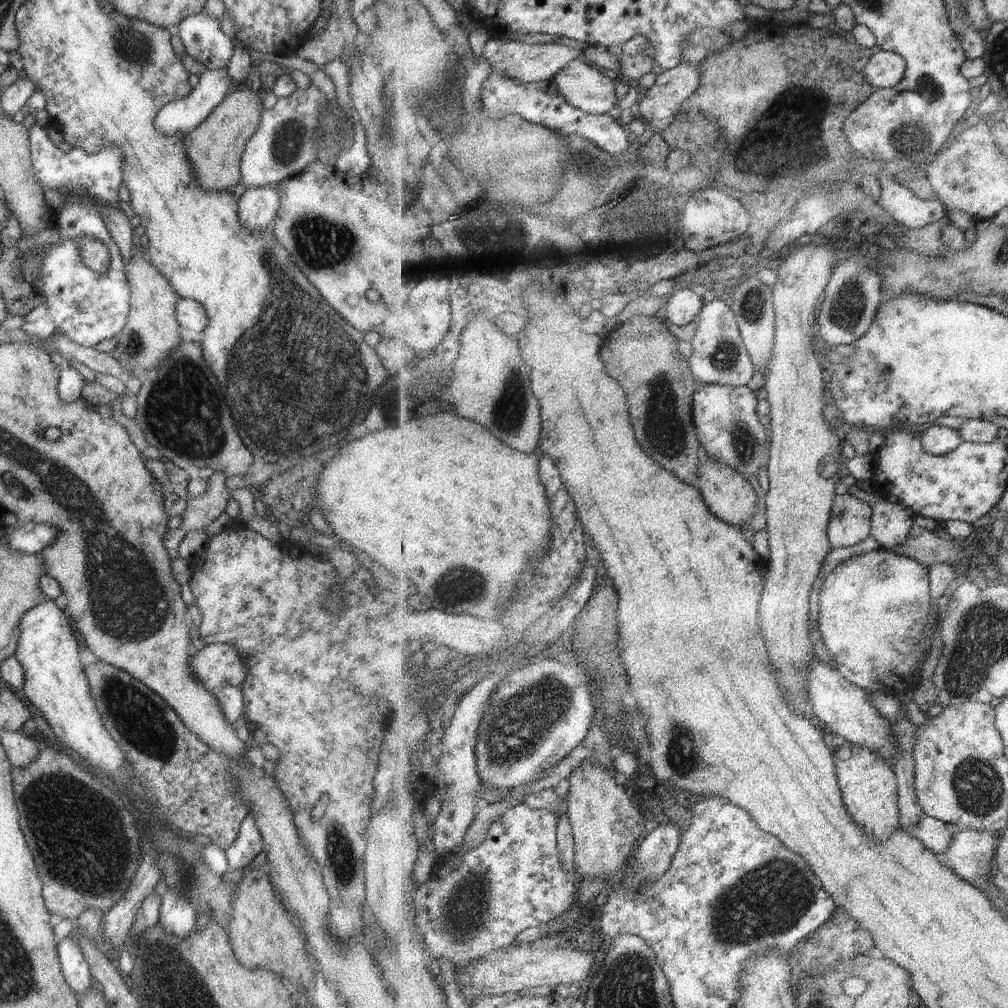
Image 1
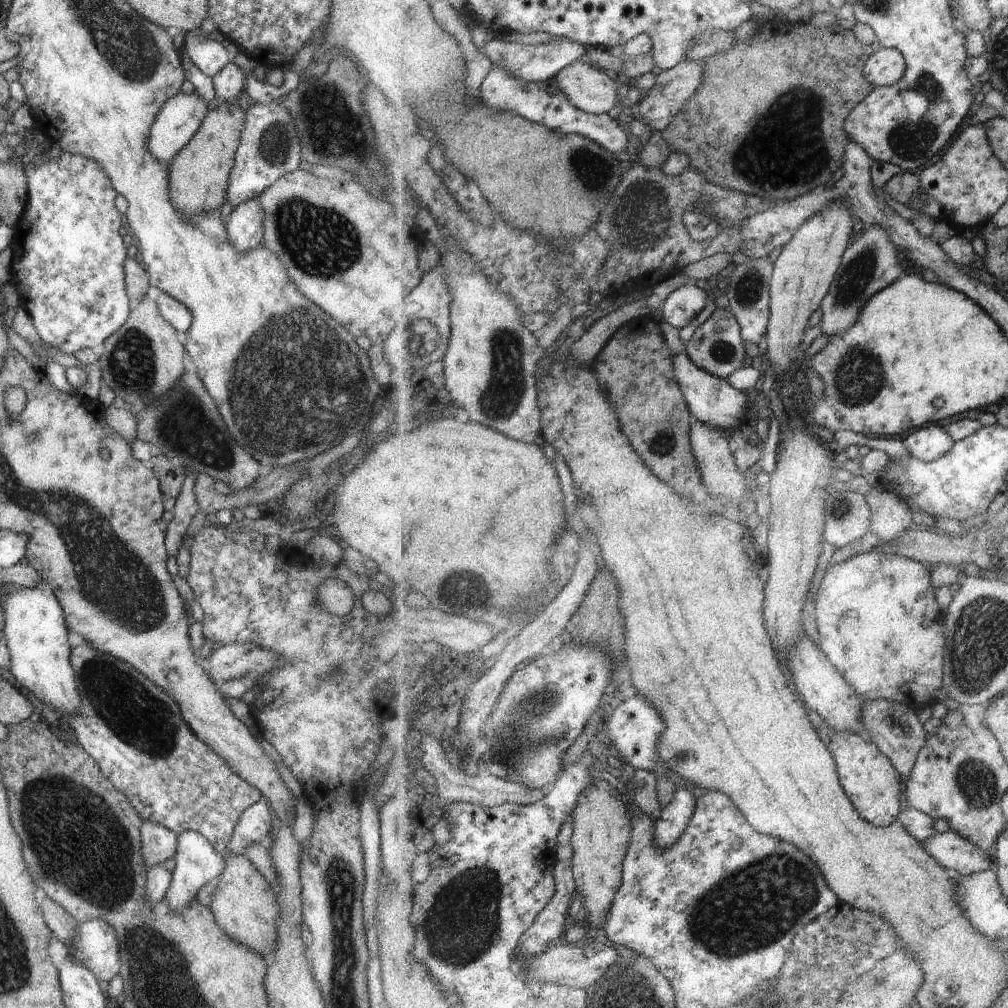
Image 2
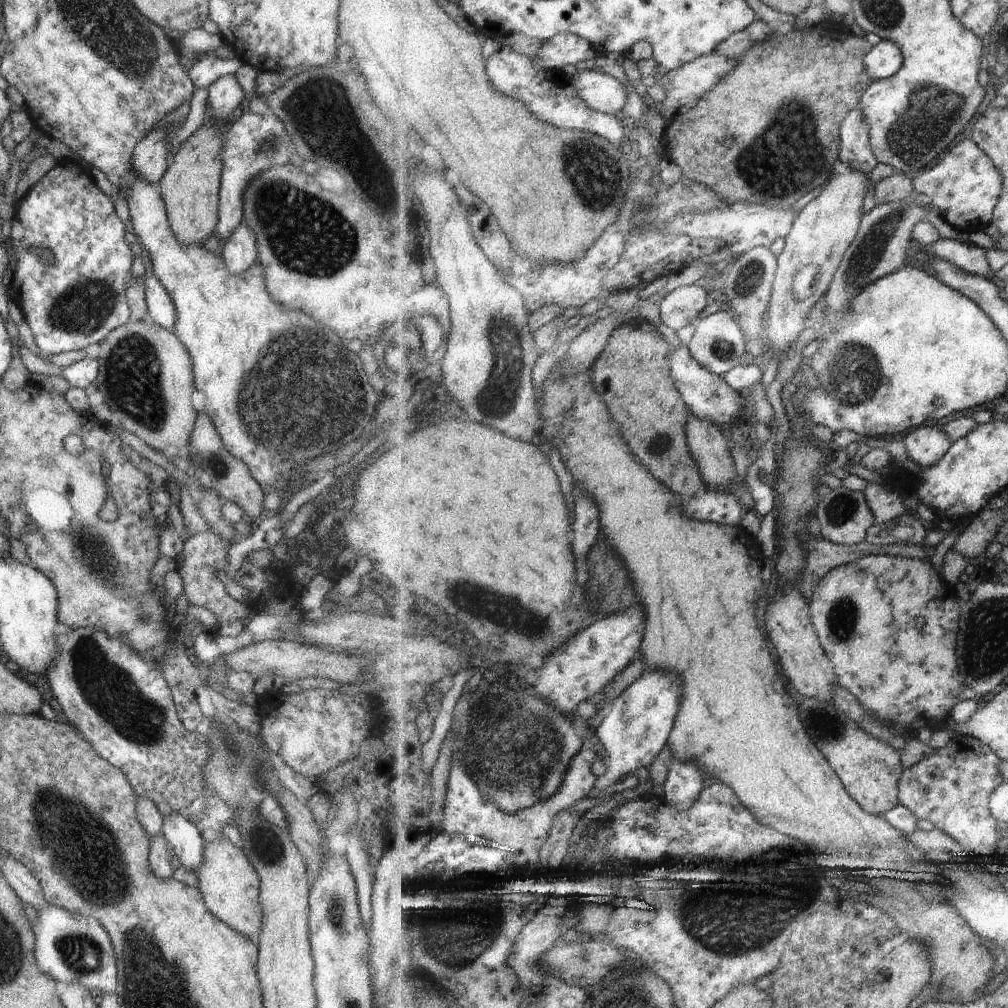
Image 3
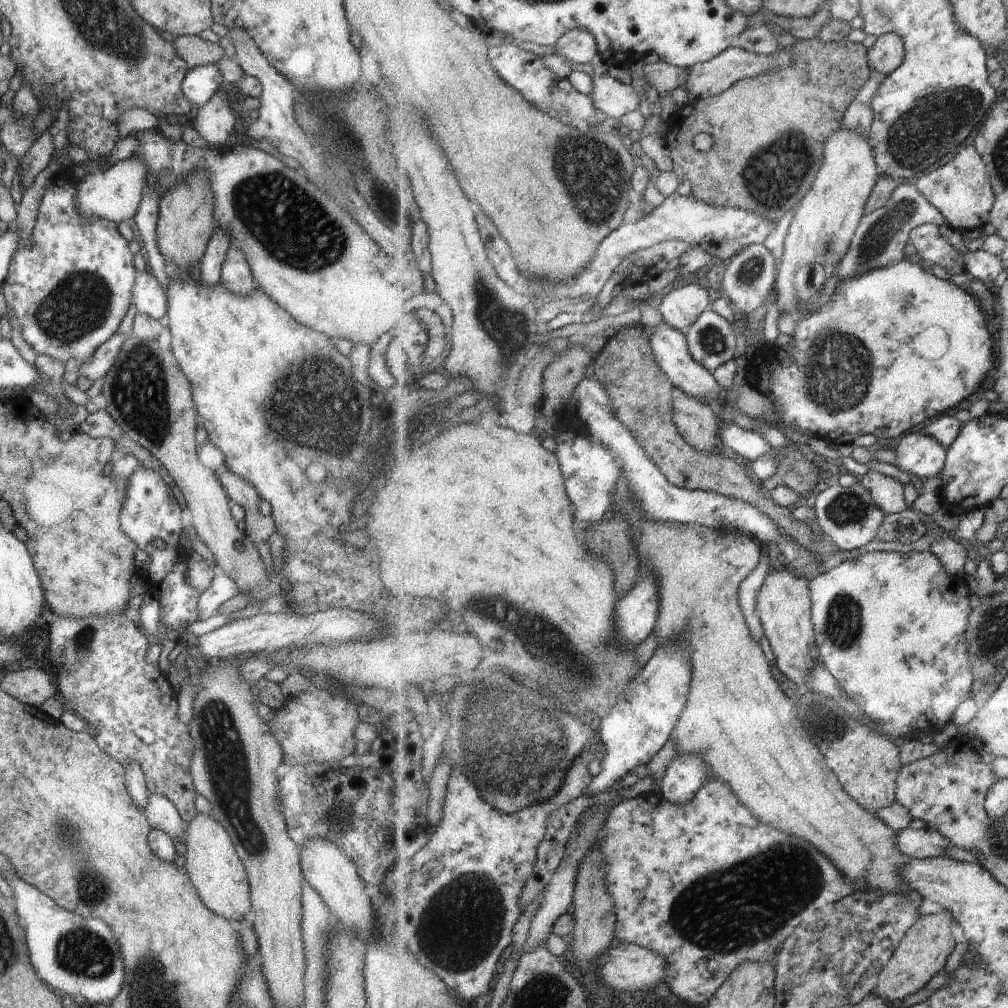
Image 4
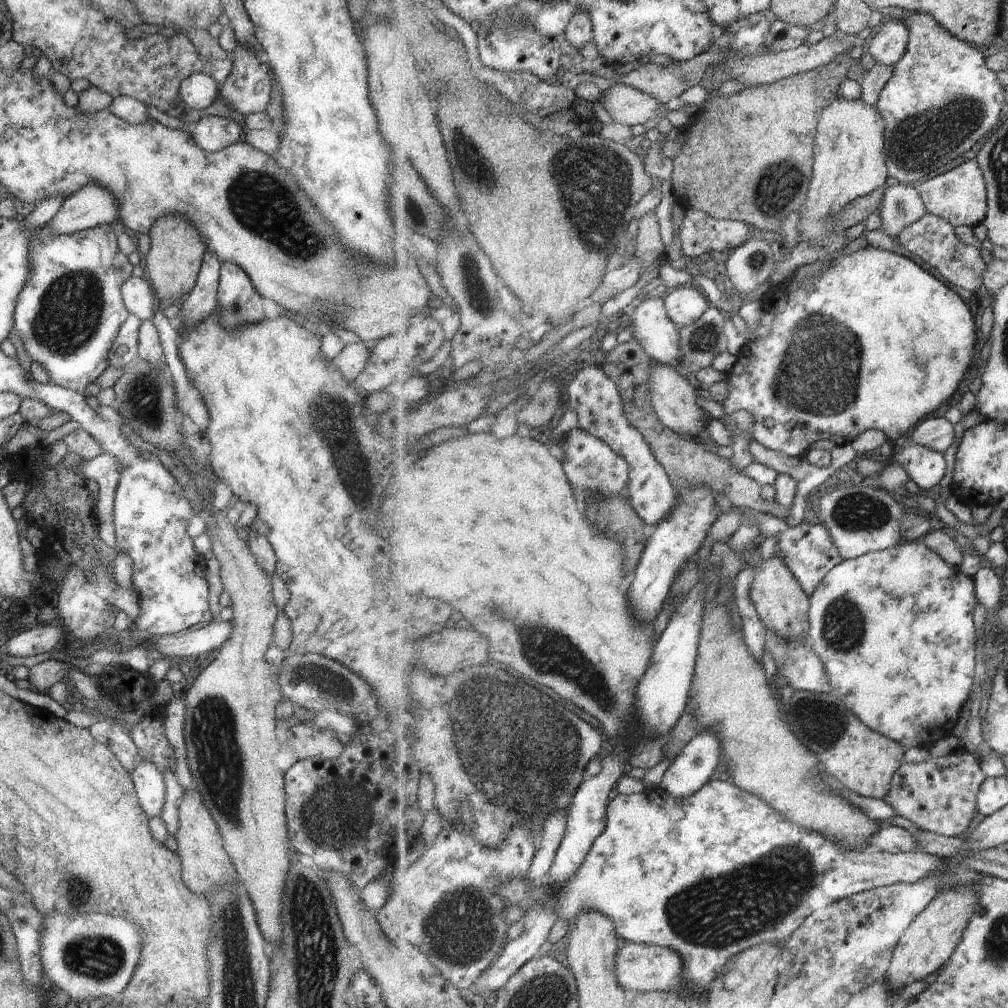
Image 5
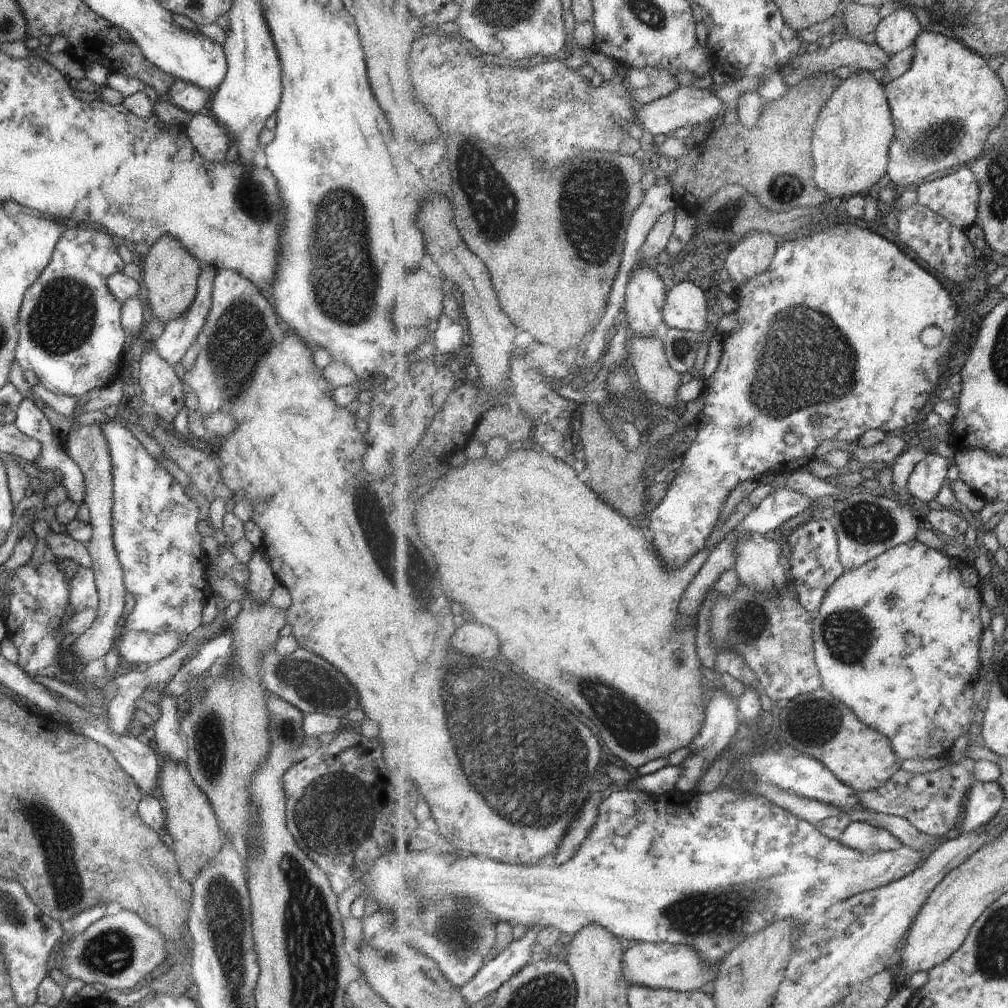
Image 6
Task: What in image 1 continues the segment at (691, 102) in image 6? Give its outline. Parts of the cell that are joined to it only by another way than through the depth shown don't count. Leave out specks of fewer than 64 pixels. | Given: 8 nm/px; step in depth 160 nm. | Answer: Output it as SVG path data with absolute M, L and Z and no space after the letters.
M581 60L571 61L553 78L558 91L575 108L588 113L603 114L618 106L615 80Z

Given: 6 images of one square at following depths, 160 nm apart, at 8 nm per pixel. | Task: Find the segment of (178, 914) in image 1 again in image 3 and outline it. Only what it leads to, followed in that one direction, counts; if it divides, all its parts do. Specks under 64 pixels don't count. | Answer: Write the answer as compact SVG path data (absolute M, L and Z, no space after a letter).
M176 814L163 815L160 834L181 866L195 870L202 863L205 841L193 823Z

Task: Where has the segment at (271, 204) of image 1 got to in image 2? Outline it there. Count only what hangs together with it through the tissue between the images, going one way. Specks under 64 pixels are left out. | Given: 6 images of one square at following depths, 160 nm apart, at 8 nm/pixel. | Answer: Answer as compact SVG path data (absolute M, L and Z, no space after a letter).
M257 198L232 209L225 226L228 241L236 251L247 252L261 245L263 217L264 210Z

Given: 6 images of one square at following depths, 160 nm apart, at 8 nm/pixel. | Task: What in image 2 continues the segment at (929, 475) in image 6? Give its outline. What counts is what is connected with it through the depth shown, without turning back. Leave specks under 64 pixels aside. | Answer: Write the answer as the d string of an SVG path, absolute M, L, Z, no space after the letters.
M939 424L915 430L903 441L914 457L925 462L936 461L949 454L957 442L947 426L939 426Z

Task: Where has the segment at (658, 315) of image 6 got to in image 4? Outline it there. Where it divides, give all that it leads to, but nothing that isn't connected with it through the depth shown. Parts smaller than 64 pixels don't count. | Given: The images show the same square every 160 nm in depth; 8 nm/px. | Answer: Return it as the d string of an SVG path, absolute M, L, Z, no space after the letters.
M664 322L663 325L654 328L650 343L655 353L655 360L663 369L663 372L669 377L675 388L681 389L689 396L701 399L703 402L706 402L709 398L716 400L717 392L723 387L717 382L713 373L706 366L699 364L693 358L685 334L682 334L676 328Z

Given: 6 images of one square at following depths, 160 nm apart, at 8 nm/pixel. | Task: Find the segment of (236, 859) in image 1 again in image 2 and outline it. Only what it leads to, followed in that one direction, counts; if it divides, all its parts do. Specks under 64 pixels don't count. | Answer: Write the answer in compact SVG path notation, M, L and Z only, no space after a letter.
M255 801L240 814L239 820L233 829L229 842L221 854L241 855L245 847L252 842L262 843L273 824L273 810L267 808L264 802Z

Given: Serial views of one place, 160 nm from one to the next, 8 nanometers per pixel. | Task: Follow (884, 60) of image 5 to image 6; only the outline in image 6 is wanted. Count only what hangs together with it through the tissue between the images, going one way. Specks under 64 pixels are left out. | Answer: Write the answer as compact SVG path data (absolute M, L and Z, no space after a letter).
M899 5L888 17L885 17L875 32L875 42L888 55L903 52L913 47L917 37L923 32L917 16L911 6Z

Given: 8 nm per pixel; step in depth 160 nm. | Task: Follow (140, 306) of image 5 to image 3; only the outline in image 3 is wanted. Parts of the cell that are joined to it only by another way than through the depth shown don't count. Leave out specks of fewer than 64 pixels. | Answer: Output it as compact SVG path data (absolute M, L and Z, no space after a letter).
M145 274L144 299L149 321L166 329L172 329L176 319L174 304L153 275Z

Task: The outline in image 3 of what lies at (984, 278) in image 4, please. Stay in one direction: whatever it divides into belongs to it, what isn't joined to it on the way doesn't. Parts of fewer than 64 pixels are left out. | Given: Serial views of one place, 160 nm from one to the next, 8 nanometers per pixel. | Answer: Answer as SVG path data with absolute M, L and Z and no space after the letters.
M939 239L929 246L959 268L990 278L993 276L993 271L989 267L989 262L985 260L985 252L979 247L969 241L960 242L956 239Z

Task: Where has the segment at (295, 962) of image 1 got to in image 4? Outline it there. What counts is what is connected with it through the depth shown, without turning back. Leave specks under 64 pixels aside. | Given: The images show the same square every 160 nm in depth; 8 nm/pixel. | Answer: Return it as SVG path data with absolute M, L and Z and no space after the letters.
M198 813L186 823L186 839L182 854L184 870L202 903L218 916L225 917L233 925L239 922L250 908L250 890L244 866L235 852L225 829L211 816Z

